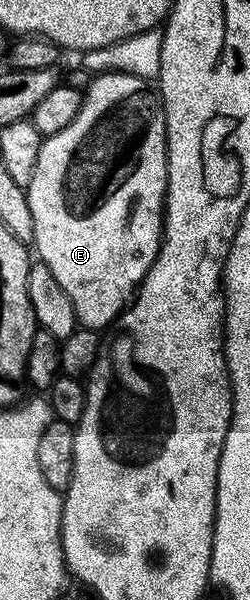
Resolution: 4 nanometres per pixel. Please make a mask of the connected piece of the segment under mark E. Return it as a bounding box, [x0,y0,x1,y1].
[24,73,166,331]

